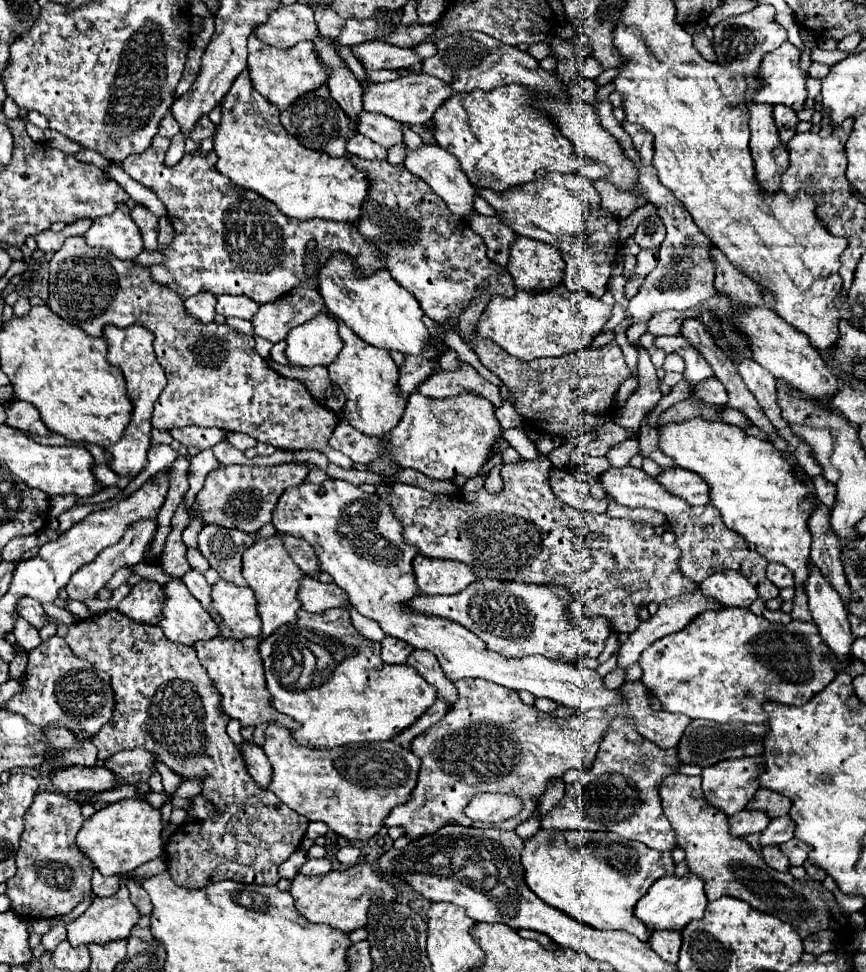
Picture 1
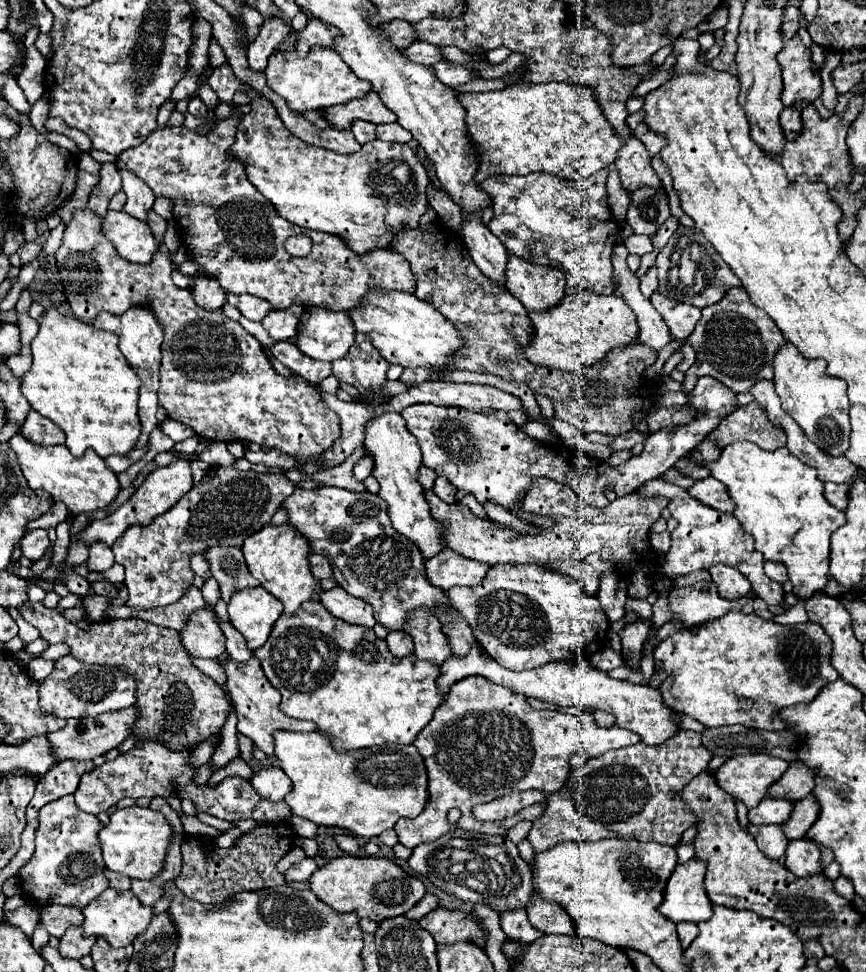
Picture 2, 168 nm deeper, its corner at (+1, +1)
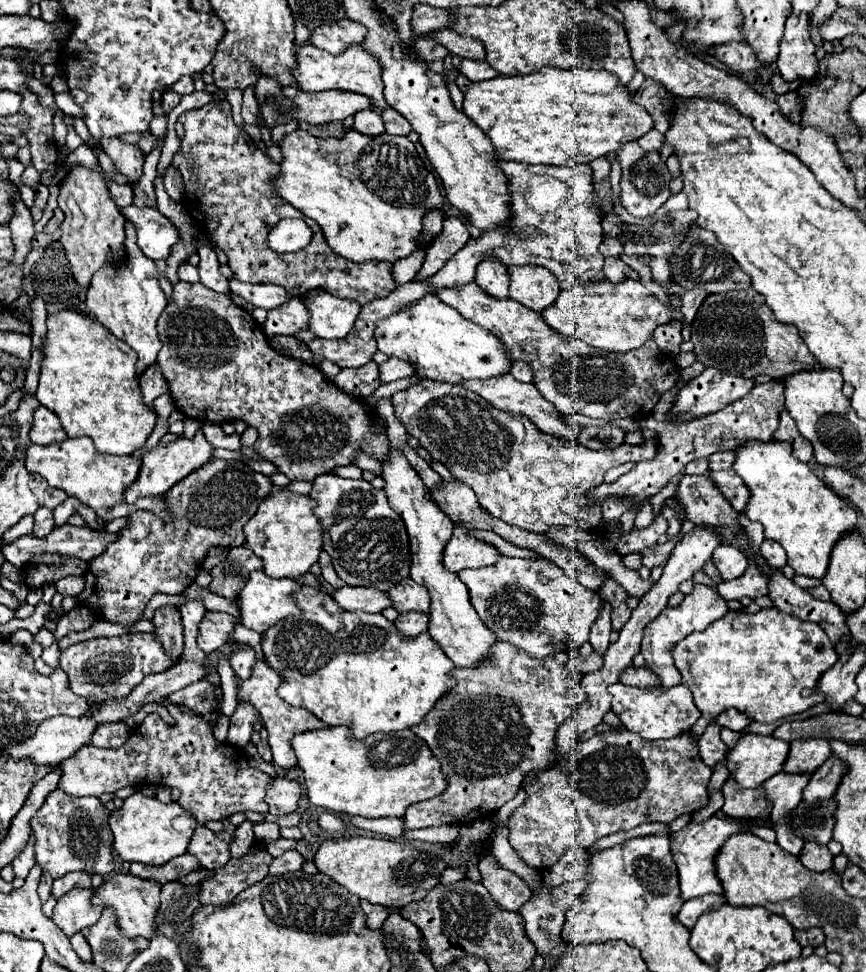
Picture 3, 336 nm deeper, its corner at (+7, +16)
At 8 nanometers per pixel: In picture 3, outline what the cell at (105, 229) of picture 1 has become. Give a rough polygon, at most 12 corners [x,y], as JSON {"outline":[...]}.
{"outline":[[131,204],[133,222],[141,252],[167,260],[179,230],[157,208]]}

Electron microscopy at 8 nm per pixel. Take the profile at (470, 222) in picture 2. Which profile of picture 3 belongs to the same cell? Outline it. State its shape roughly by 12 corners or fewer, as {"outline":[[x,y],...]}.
{"outline":[[497,260],[477,266],[477,286],[493,298],[509,298],[509,274]]}

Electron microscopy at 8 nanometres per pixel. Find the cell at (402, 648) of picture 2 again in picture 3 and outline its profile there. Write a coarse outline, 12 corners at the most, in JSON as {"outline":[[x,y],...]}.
{"outline":[[427,612],[399,614],[395,626],[405,636],[425,632]]}

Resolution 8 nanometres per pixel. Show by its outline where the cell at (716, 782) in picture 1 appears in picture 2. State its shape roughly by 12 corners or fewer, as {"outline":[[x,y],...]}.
{"outline":[[771,755],[727,759],[713,775],[753,809],[789,763]]}

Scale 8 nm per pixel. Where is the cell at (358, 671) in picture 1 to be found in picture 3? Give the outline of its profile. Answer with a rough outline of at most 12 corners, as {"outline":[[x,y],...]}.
{"outline":[[311,586],[263,634],[283,700],[353,738],[423,722],[455,664]]}

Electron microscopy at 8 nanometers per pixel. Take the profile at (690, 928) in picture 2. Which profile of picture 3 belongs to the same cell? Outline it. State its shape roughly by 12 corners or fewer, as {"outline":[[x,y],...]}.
{"outline":[[717,894],[687,900],[679,912],[685,928],[693,928],[701,914],[727,904]]}

